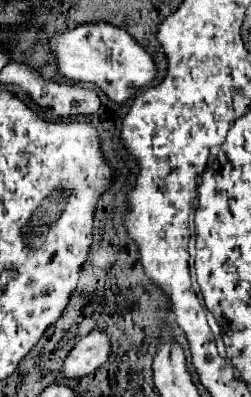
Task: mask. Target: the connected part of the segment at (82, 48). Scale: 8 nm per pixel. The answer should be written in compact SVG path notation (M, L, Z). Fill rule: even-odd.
M106 22L82 24L70 32L56 32L48 40L48 48L56 58L56 70L64 78L94 84L116 104L124 104L140 88L148 86L156 74L150 54L140 48L126 30Z

